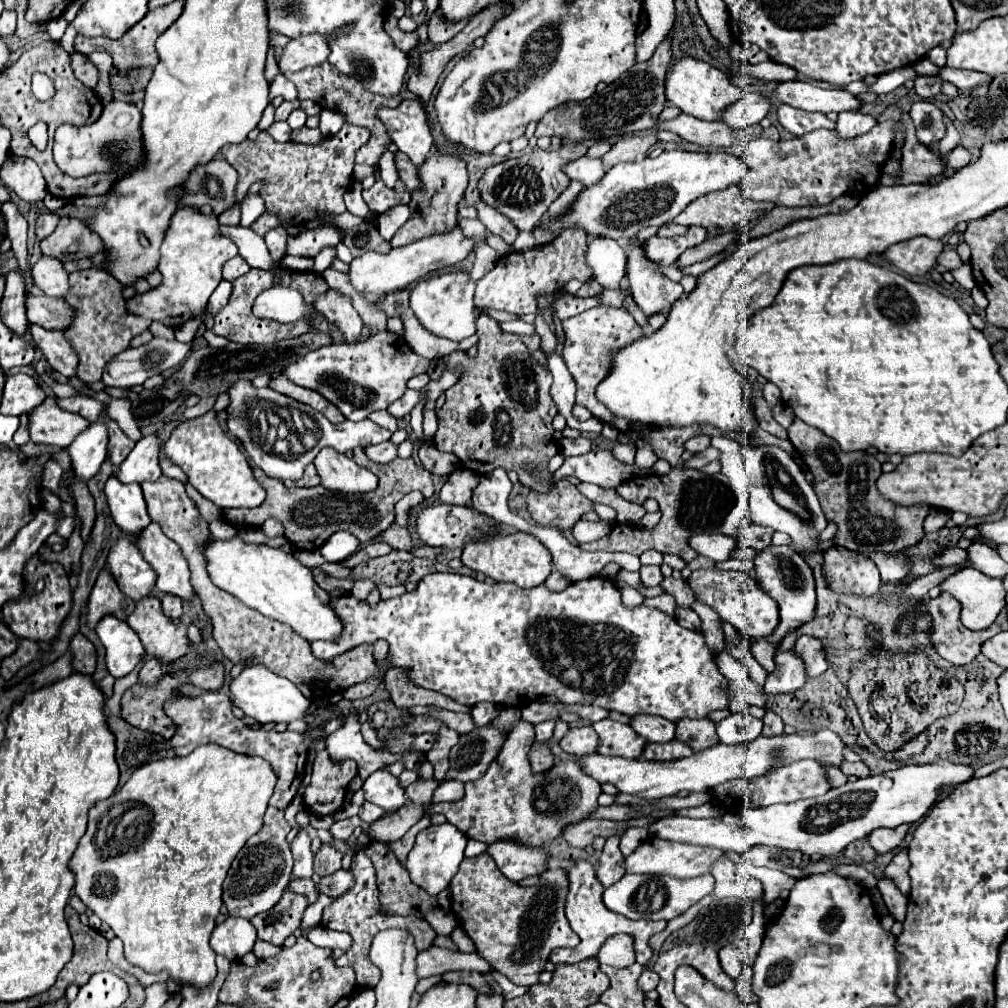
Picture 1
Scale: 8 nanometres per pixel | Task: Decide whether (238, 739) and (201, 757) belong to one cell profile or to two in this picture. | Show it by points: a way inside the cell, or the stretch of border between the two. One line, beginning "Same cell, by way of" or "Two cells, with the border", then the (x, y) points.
Two cells, with the border (175, 755), (184, 757), (191, 754), (198, 746), (217, 744), (232, 752), (263, 758), (270, 764), (277, 776), (277, 782), (269, 805)

